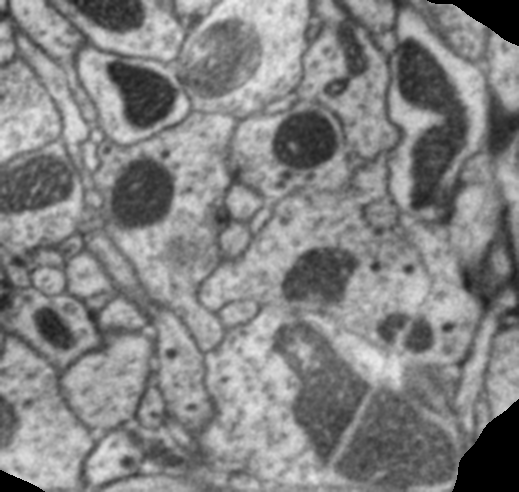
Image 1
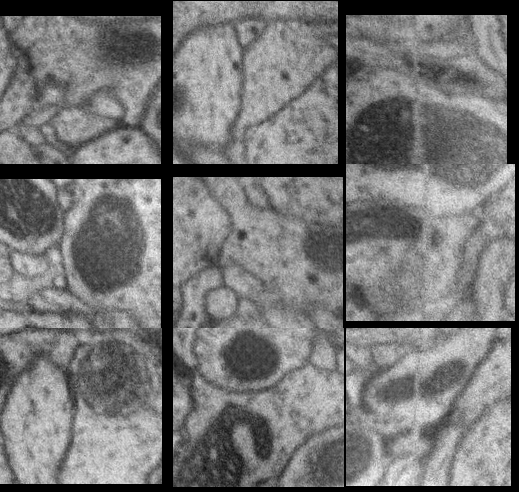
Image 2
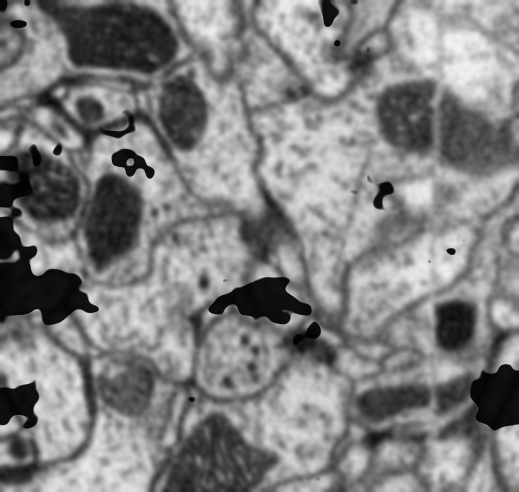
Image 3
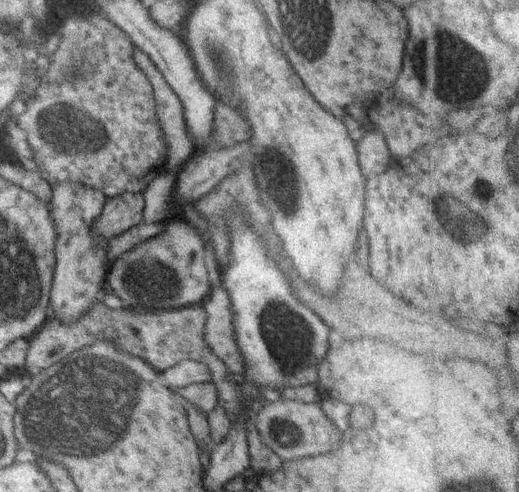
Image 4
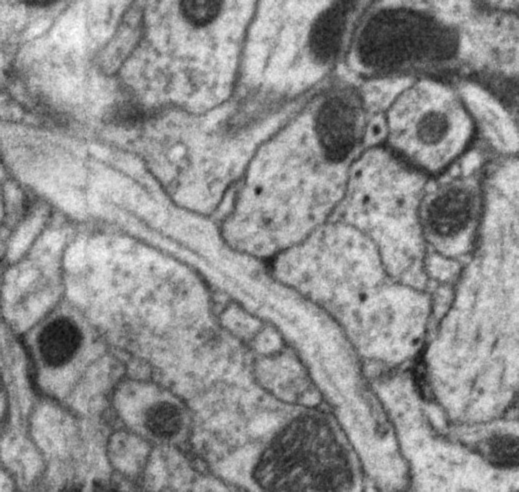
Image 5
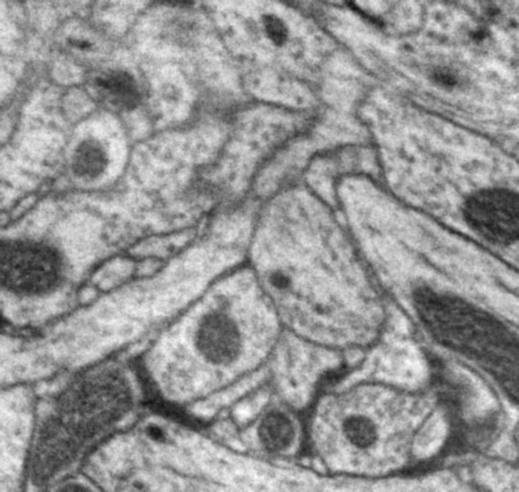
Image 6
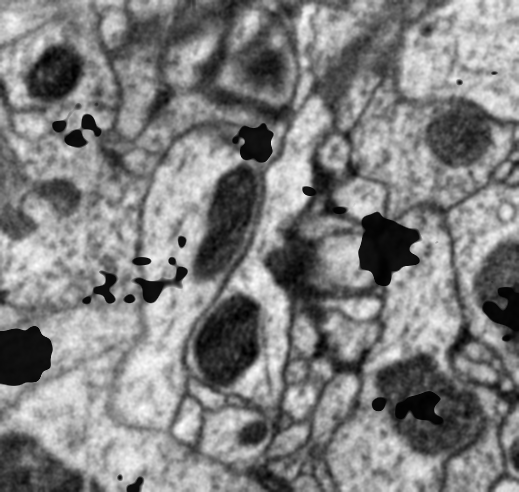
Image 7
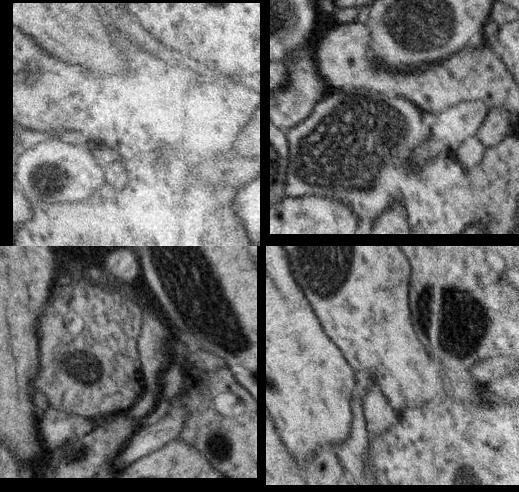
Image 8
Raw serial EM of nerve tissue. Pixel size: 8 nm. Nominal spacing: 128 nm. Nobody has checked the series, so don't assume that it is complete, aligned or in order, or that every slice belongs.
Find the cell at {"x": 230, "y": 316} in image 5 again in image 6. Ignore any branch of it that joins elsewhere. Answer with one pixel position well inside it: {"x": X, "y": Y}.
{"x": 167, "y": 244}

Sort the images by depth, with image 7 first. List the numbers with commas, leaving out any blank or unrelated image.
7, 4, 8, 6, 5, 3, 2, 1

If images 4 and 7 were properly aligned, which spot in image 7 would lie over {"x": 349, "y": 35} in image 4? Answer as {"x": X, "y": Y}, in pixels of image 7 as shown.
{"x": 163, "y": 35}

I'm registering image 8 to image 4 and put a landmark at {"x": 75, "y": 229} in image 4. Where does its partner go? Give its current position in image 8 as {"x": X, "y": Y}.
{"x": 65, "y": 463}

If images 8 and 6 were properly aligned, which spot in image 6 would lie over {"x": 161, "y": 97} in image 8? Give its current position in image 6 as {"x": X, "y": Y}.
{"x": 176, "y": 85}

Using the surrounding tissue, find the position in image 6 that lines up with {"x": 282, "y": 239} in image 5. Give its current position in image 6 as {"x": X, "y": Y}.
{"x": 268, "y": 262}

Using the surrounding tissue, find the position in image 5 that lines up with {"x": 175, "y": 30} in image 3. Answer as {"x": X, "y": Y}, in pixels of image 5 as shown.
{"x": 347, "y": 20}

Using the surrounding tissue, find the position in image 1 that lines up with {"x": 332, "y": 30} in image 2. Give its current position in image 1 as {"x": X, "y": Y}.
{"x": 224, "y": 480}

